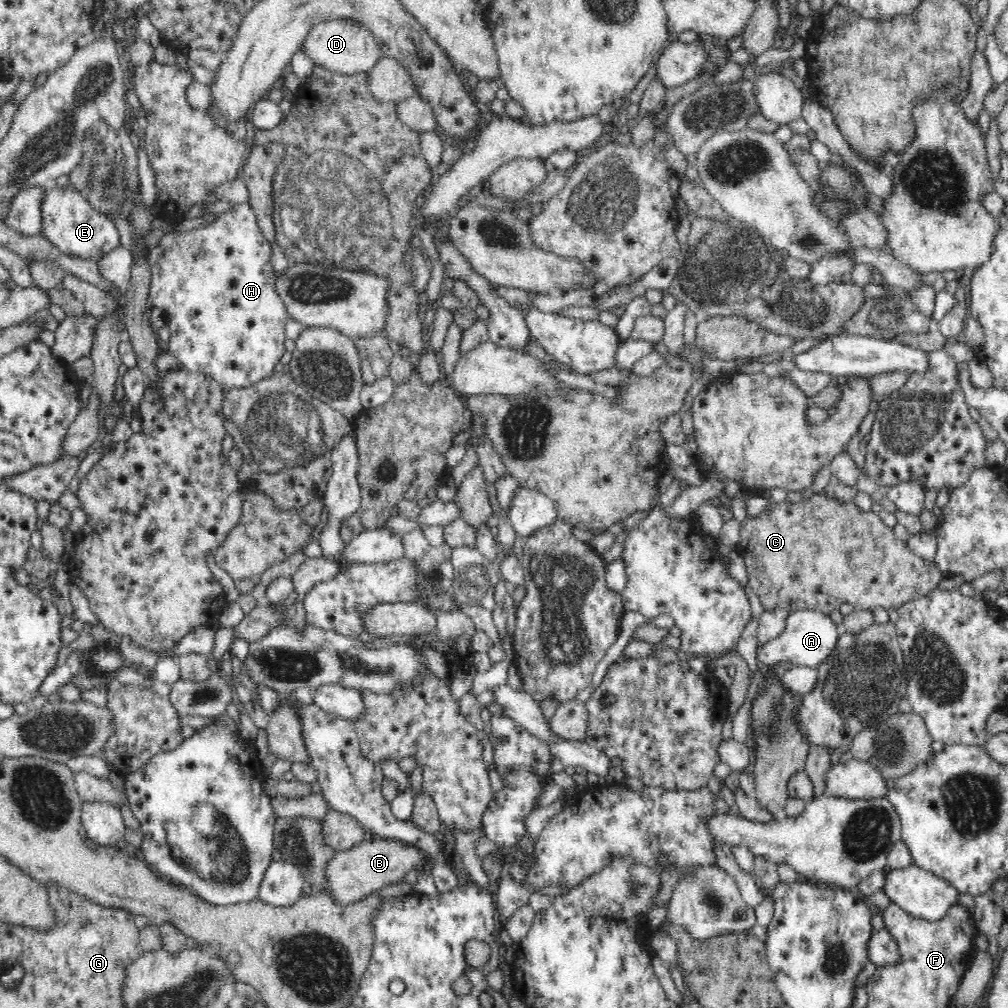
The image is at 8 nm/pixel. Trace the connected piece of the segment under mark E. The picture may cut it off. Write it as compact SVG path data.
M52 185L43 193L40 235L46 237L58 251L66 255L98 261L119 245L121 236L115 222L95 211L84 196L74 188Z

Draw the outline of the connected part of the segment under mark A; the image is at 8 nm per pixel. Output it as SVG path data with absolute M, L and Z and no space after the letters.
M800 609L790 612L784 630L776 638L760 644L756 650L757 661L764 666L789 662L794 666L816 669L832 653L839 638L836 624L830 617L817 609Z

